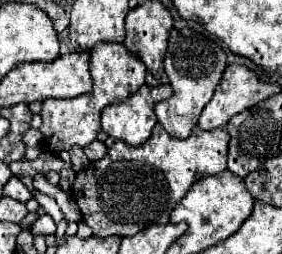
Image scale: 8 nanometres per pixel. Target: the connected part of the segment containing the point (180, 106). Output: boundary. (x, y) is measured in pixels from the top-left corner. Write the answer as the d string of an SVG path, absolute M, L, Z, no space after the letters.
M191 27L173 29L169 35L169 47L167 47L163 65L165 65L169 83L173 87L173 97L157 103L155 115L171 137L187 139L191 135L191 129L197 125L197 119L199 119L203 107L207 105L207 101L211 99L215 87L219 85L219 81L223 77L223 71L227 65L225 51L221 49L221 45L215 39L201 35L201 33L193 31Z

